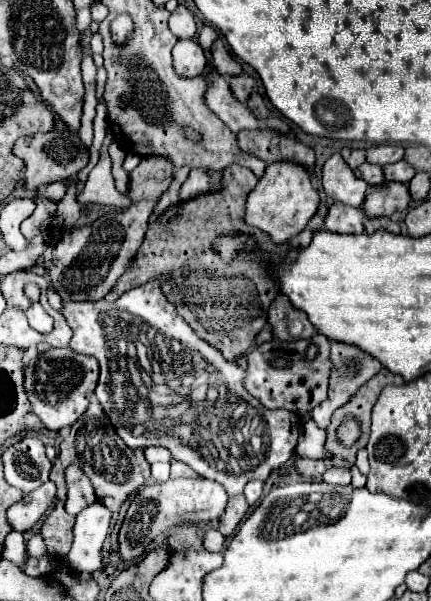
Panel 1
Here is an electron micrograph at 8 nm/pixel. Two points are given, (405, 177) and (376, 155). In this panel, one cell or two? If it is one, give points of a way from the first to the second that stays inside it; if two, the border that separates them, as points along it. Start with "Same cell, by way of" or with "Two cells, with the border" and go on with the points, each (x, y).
Two cells, with the border (383, 168), (385, 165), (397, 163), (397, 161), (400, 161), (404, 158)

